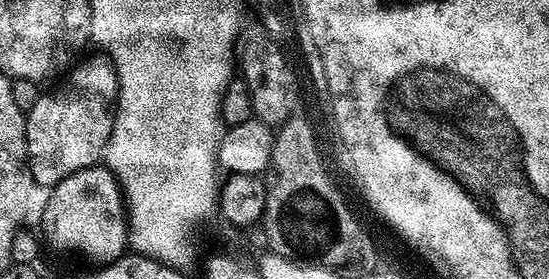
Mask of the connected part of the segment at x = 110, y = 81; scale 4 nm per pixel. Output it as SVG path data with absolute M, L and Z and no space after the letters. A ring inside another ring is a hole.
M100 57L73 64L60 94L41 92L34 107L26 111L28 166L37 186L57 185L66 175L88 169L103 158L116 118L118 83L113 62Z

